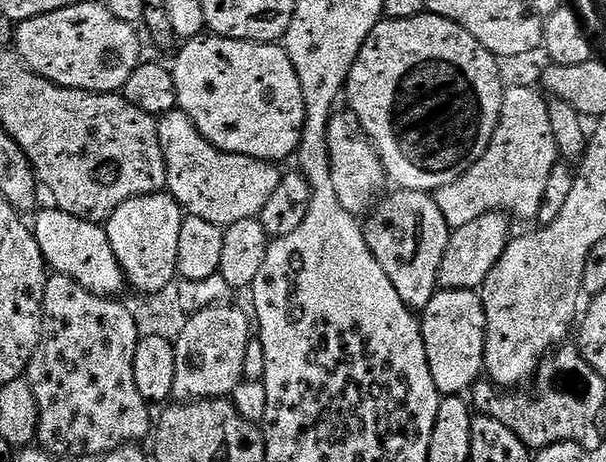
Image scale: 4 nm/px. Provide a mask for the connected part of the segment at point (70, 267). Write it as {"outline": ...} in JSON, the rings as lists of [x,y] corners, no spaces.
{"outline":[[[58,208],[50,209],[40,209],[34,215],[35,222],[33,221],[33,233],[43,253],[43,261],[54,273],[64,274],[89,292],[119,296],[119,293],[125,290],[125,275],[117,256],[113,256],[106,229],[88,218],[78,218]]]}

